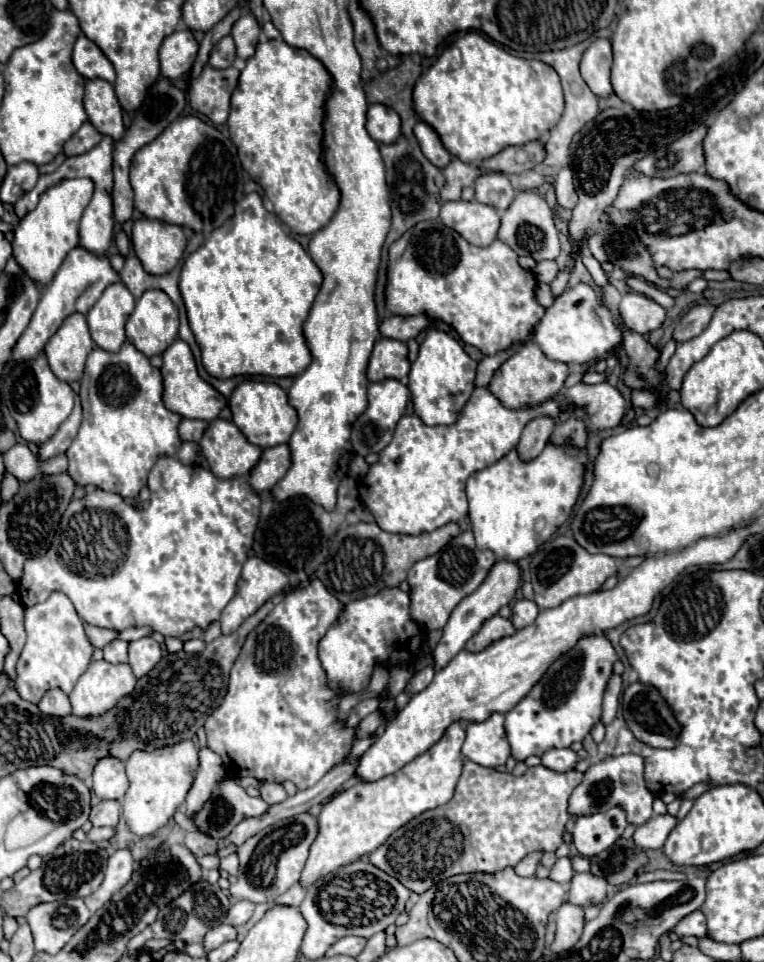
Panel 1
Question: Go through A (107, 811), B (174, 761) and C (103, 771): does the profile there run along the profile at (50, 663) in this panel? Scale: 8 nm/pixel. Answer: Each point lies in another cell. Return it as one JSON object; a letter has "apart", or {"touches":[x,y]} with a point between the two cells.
{"A":"apart","B":"apart","C":"apart"}

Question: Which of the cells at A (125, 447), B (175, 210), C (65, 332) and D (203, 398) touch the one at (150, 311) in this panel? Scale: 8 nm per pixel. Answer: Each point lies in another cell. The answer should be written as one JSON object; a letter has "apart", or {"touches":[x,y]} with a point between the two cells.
{"A":{"touches":[137,348]},"B":"apart","C":"apart","D":{"touches":[169,345]}}

